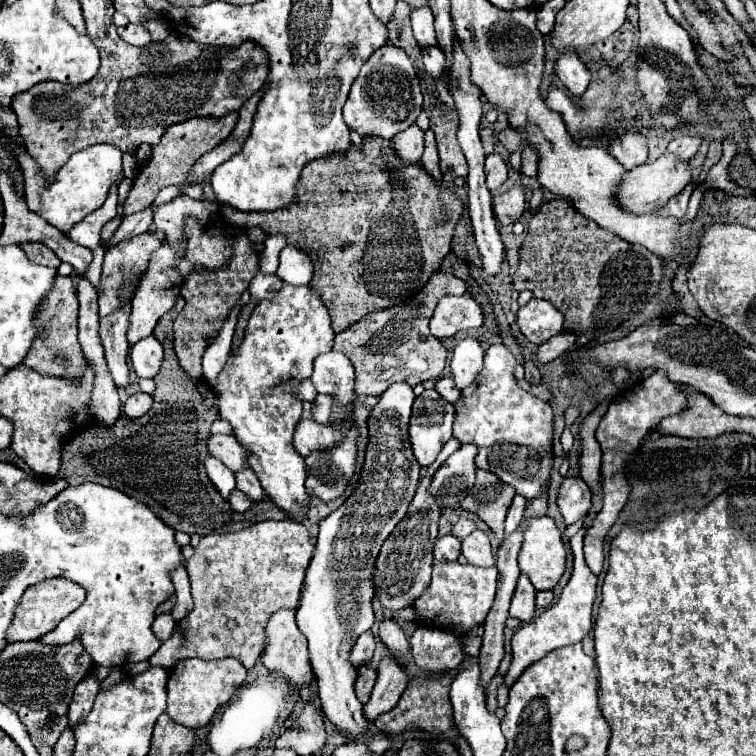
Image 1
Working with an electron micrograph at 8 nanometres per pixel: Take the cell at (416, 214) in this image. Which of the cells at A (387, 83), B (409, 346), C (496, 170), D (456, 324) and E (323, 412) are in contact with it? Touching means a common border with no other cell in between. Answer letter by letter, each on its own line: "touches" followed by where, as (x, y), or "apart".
A: touches (378, 137)
B: touches (388, 307)
C: apart
D: apart
E: apart

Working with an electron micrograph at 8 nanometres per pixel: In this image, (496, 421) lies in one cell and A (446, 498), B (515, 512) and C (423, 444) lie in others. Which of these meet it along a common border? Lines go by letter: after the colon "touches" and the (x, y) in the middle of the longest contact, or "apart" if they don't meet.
A: touches (477, 451)
B: touches (522, 495)
C: touches (453, 421)

